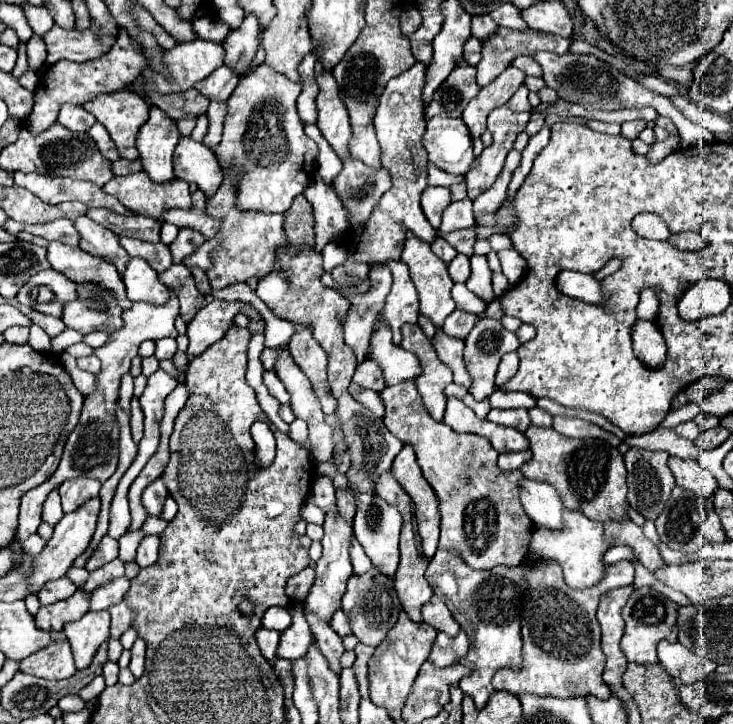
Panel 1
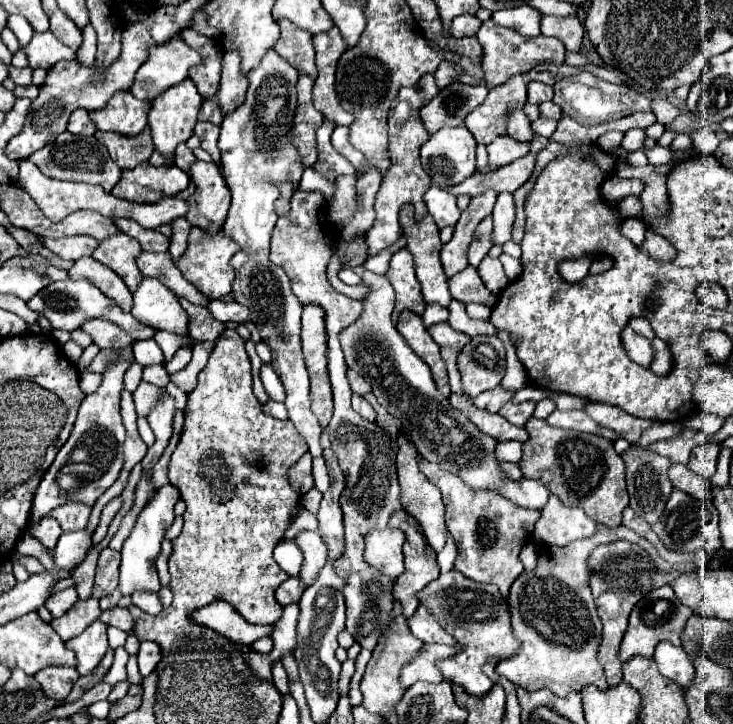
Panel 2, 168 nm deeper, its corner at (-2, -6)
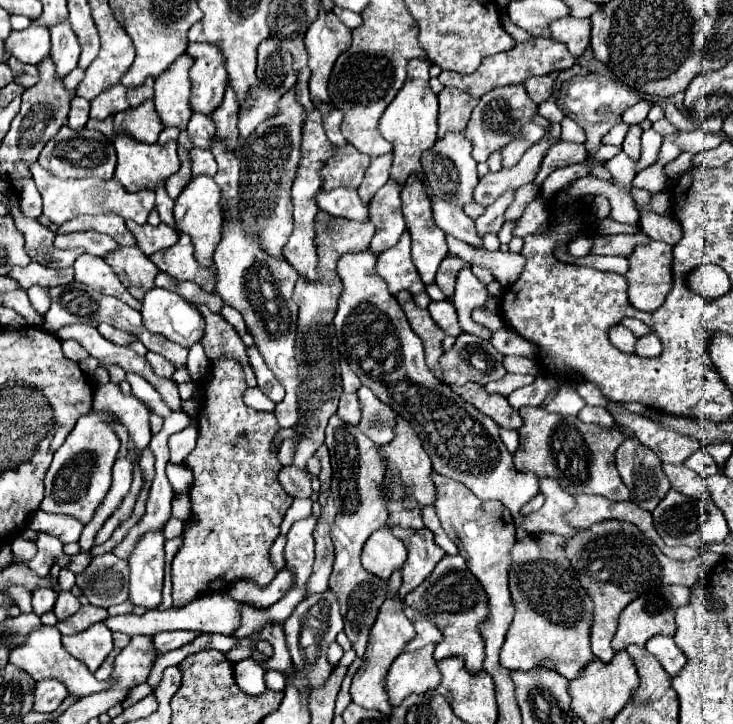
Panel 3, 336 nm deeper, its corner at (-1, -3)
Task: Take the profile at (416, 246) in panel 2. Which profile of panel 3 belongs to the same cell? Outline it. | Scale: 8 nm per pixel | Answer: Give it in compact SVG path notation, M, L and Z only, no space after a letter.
M416 173L410 175L408 181L404 183L400 199L402 199L402 213L404 213L404 219L406 219L406 227L408 227L408 231L412 235L412 263L416 265L422 281L426 285L430 285L430 283L434 283L434 275L436 275L436 269L438 269L440 261L448 255L446 233L434 223L434 219L432 219L432 203L430 203L428 191L426 191L426 185L424 185L424 181L420 181L416 177Z

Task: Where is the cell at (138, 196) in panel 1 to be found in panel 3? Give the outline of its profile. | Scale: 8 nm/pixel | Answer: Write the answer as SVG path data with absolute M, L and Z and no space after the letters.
M120 133L114 139L114 147L118 153L118 165L116 165L116 173L114 177L128 189L128 191L140 191L140 189L152 189L156 187L156 183L160 179L168 179L170 175L174 175L180 167L178 161L178 143L176 141L168 141L166 145L146 145L136 141L134 137L130 137L128 133Z

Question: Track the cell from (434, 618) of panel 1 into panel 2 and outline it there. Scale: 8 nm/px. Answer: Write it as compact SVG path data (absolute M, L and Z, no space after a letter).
M423 604L407 620L407 624L409 624L413 636L419 638L419 640L423 640L423 642L439 642L439 644L451 644L451 646L457 644L457 640L441 628L441 624L433 618L433 614L429 612L429 608L423 606Z

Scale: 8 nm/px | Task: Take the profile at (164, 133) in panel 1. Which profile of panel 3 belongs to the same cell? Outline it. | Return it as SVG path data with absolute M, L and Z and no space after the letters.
M188 53L180 55L160 77L156 77L156 111L164 123L164 127L186 129L192 111L188 105L190 99L190 77L188 71L192 67L192 57Z

